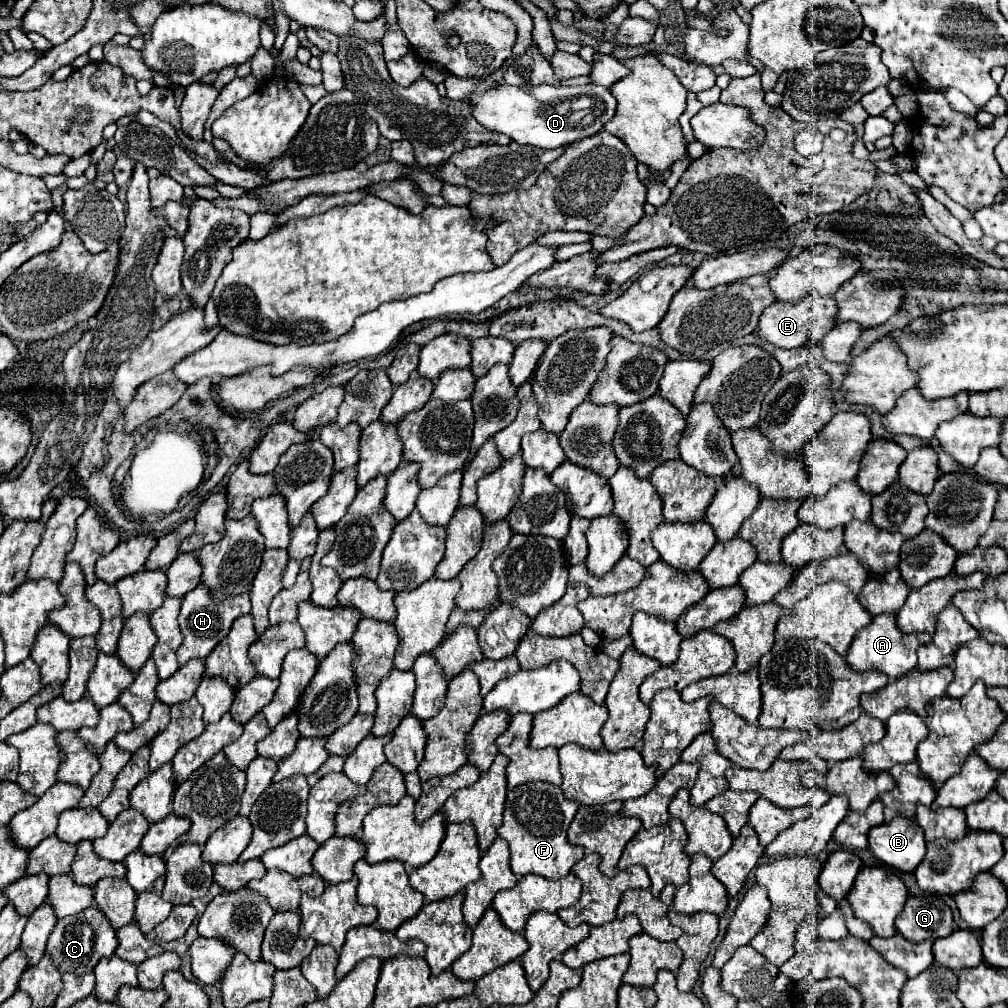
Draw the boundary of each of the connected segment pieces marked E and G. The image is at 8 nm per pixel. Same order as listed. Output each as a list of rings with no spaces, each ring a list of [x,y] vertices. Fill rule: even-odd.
[[[811,292],[809,298],[801,302],[773,302],[759,318],[757,336],[773,344],[775,348],[785,348],[785,350],[799,348],[807,340],[819,342],[825,336],[825,330],[829,330],[829,326],[835,324],[833,314],[837,314],[833,298],[823,298],[823,296],[817,296],[815,292]]]
[[[909,896],[895,926],[911,942],[937,940],[953,932],[953,914],[935,896]]]

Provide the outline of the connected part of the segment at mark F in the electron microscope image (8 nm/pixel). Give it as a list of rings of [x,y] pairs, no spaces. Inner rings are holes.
[[[527,782],[513,788],[507,794],[503,824],[497,828],[499,838],[507,840],[509,844],[513,874],[539,874],[549,880],[565,878],[575,866],[575,862],[579,862],[585,856],[581,846],[573,846],[567,842],[567,828],[577,810],[579,802],[567,800],[561,788],[555,784]]]

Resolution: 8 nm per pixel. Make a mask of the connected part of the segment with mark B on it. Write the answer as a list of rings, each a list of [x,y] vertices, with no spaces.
[[[893,818],[893,822],[883,822],[881,826],[875,826],[869,832],[869,850],[873,856],[879,860],[883,868],[897,870],[897,872],[907,872],[913,874],[913,870],[921,864],[927,848],[925,848],[925,838],[921,834],[921,828],[917,826],[915,818]]]

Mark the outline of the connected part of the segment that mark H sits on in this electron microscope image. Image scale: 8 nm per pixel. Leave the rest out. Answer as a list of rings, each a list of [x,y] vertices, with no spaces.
[[[201,584],[195,590],[187,592],[183,596],[183,604],[181,604],[181,612],[179,612],[179,628],[183,634],[183,644],[177,650],[179,666],[187,664],[193,658],[205,658],[227,636],[233,620],[243,614],[249,614],[249,612],[251,612],[249,594],[243,594],[237,598],[227,598],[225,602],[219,604],[219,602],[213,602],[213,598],[209,598],[209,592]]]

